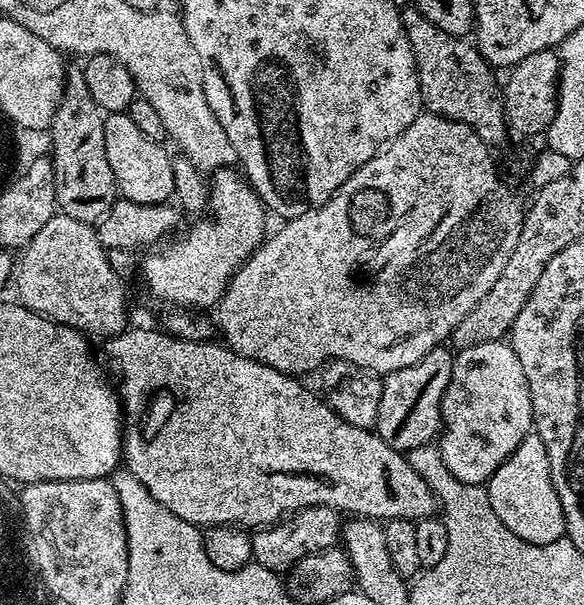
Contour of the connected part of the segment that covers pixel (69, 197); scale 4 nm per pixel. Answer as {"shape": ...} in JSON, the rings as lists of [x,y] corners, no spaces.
{"shape":[[[70,63],[65,70],[65,89],[53,115],[53,177],[57,187],[60,215],[70,216],[84,224],[96,225],[119,198],[111,162],[107,162],[107,146],[103,146],[106,113],[91,98],[87,78],[80,63]]]}

